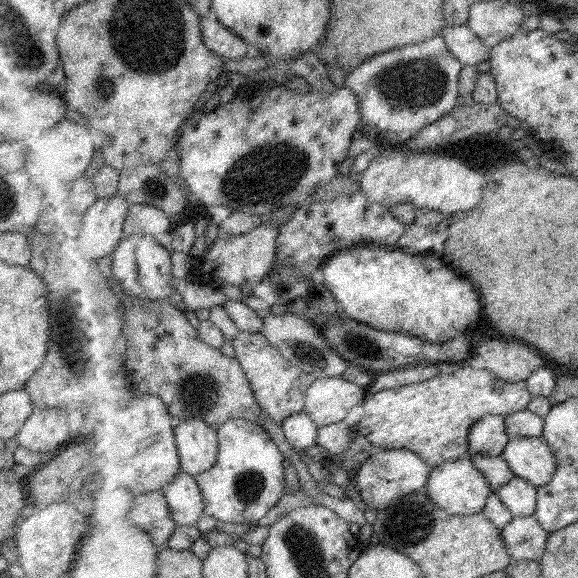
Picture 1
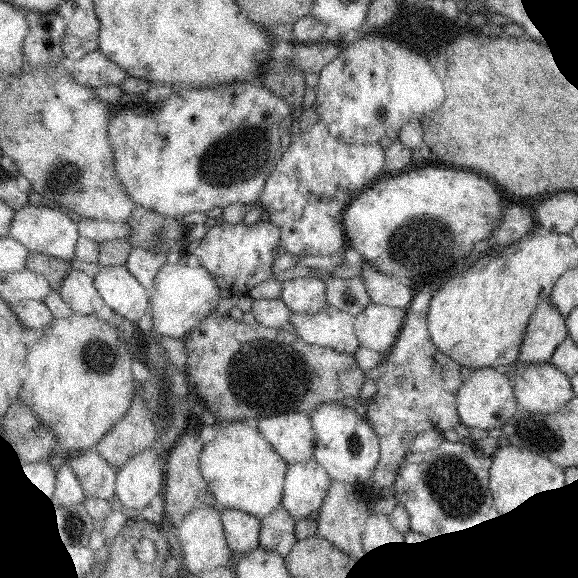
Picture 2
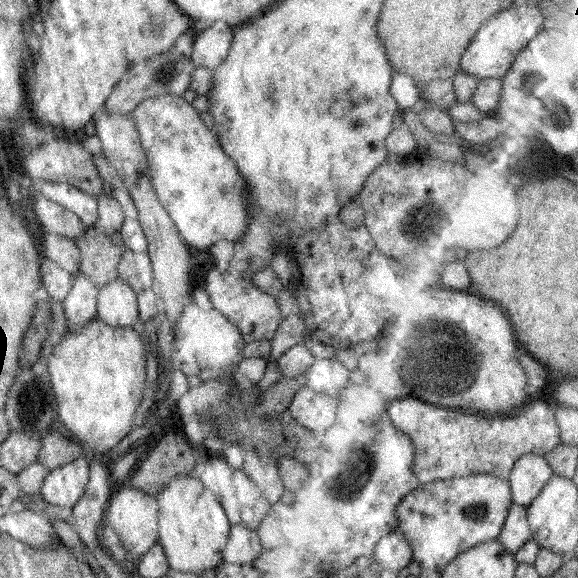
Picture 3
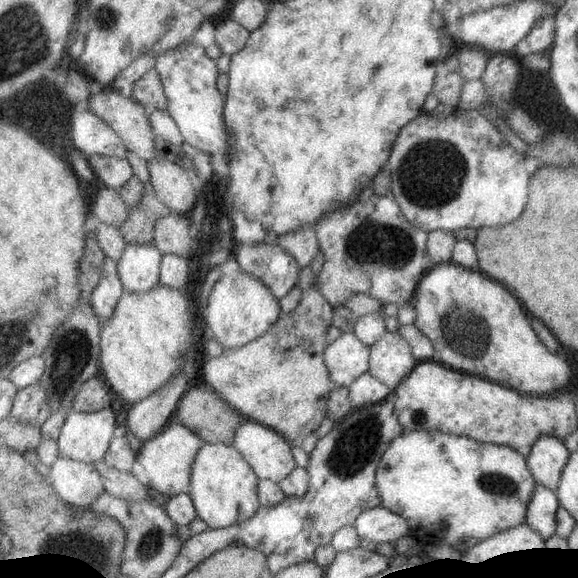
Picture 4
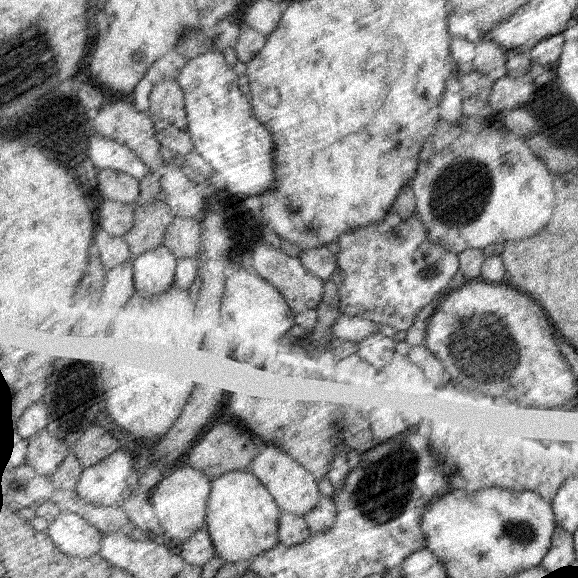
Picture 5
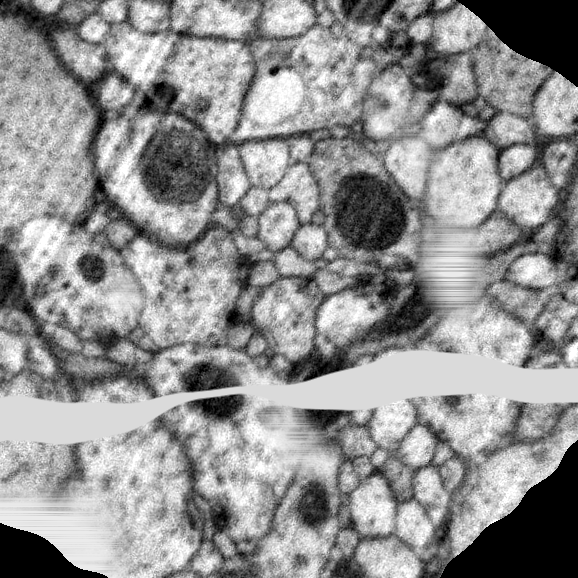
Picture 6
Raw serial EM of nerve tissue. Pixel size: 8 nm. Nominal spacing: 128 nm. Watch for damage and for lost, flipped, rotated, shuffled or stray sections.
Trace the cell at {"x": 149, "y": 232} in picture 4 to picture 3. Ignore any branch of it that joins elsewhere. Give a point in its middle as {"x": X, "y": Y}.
{"x": 101, "y": 260}

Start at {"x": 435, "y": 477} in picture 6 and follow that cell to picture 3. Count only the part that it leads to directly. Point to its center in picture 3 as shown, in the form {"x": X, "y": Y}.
{"x": 64, "y": 251}

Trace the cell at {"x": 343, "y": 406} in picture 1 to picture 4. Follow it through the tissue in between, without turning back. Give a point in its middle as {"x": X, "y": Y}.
{"x": 392, "y": 360}

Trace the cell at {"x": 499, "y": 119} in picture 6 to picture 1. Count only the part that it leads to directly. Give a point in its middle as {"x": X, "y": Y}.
{"x": 153, "y": 514}

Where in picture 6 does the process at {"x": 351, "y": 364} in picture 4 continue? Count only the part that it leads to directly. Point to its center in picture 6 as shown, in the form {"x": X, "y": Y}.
{"x": 296, "y": 185}

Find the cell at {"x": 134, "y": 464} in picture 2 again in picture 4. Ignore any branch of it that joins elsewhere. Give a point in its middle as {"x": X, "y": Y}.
{"x": 84, "y": 437}

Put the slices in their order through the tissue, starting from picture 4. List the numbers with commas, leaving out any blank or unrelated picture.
4, 5, 3, 6, 2, 1

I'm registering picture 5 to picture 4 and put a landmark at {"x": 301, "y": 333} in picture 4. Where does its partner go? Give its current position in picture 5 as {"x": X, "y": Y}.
{"x": 321, "y": 350}

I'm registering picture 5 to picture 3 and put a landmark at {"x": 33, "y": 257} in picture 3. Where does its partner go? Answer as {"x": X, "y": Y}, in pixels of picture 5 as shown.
{"x": 78, "y": 225}

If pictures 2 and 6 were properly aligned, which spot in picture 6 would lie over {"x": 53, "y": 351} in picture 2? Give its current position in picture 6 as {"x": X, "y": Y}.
{"x": 477, "y": 442}

